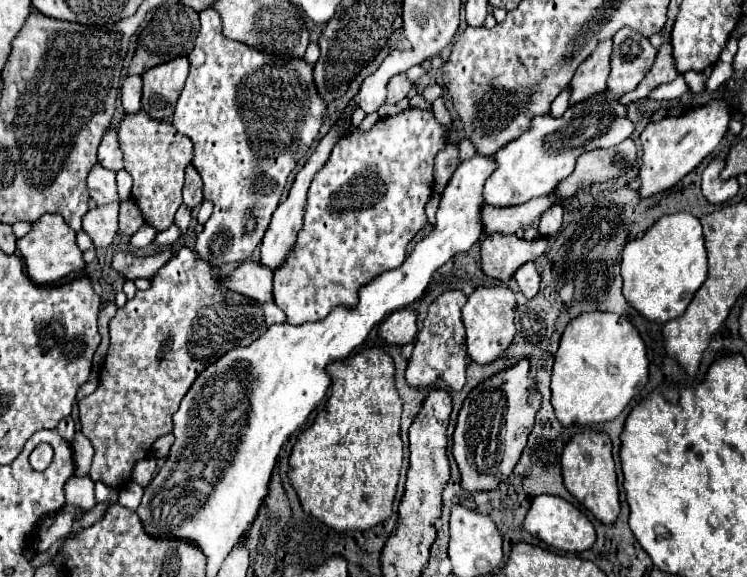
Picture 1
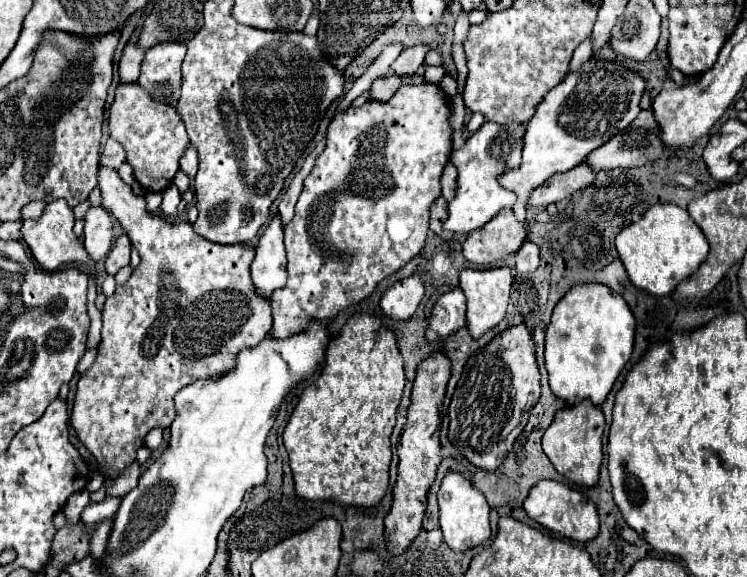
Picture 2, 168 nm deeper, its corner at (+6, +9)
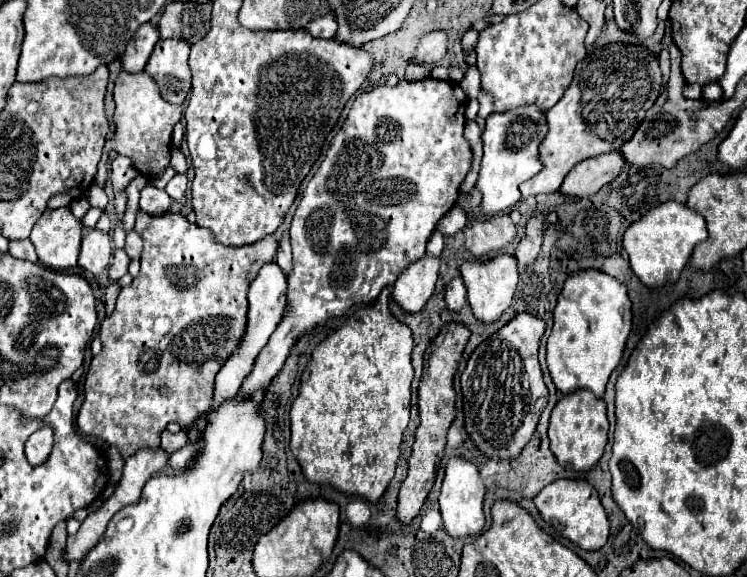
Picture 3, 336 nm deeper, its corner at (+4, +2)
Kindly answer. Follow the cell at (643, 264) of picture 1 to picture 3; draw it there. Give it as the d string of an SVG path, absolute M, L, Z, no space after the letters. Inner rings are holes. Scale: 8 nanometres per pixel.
M667 201L665 205L651 209L645 217L629 225L623 235L623 249L629 257L631 269L641 279L641 283L649 287L661 287L679 279L679 273L687 265L693 247L705 239L705 219L695 209L689 209L685 203Z

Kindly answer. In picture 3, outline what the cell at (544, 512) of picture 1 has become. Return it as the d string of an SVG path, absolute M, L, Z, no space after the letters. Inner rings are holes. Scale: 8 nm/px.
M557 479L541 489L533 499L543 519L555 527L565 539L573 541L581 549L601 549L609 539L609 519L599 501L597 489L583 479Z

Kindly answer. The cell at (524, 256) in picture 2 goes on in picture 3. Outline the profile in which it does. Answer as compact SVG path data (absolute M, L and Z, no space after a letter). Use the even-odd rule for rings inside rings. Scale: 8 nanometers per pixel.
M551 211L546 215L533 215L527 225L525 225L525 235L521 237L519 245L517 245L517 251L515 251L515 257L517 257L517 263L521 267L525 265L531 265L541 249L541 243L543 243L543 227L547 224L557 222L558 217L555 211Z

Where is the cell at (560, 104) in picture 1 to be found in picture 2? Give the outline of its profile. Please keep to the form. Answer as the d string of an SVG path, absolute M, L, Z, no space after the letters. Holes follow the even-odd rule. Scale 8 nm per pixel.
M589 38L579 46L579 50L575 50L575 54L573 54L573 60L571 60L571 64L569 64L569 72L575 72L575 70L579 70L581 68L581 64L583 62L587 62L591 58L591 42L589 42Z

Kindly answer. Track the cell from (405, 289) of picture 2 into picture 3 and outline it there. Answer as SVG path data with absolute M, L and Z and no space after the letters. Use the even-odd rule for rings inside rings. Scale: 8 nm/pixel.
M421 257L405 267L395 281L393 297L409 313L417 313L433 295L439 273L439 257Z

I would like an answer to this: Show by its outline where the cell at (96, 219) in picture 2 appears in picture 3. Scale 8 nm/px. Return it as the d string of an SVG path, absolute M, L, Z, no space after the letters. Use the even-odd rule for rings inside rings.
M93 229L83 239L79 253L79 267L83 267L93 275L99 275L101 271L107 269L111 255L113 255L111 237L107 233L101 233L99 229Z

